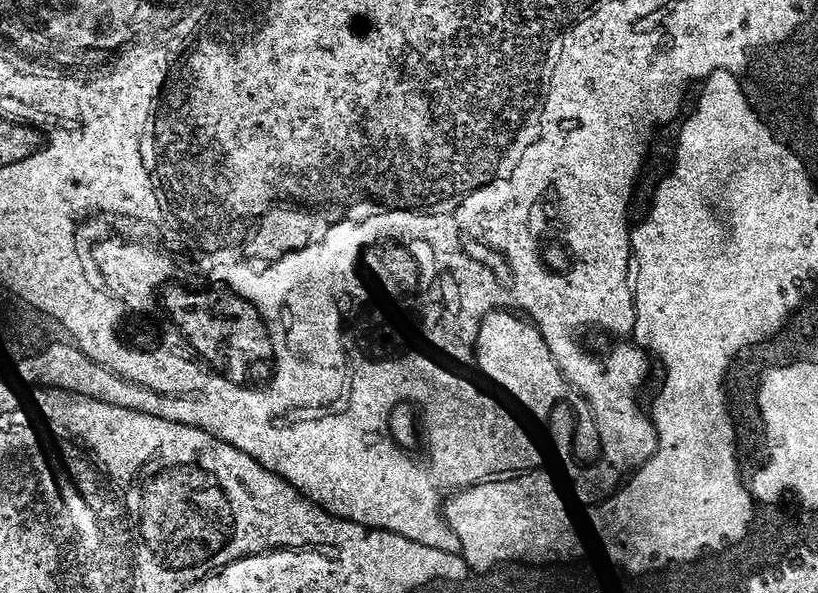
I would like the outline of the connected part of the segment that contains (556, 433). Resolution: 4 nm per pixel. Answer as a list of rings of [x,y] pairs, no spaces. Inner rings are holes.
[[[497,310],[486,314],[486,318],[480,323],[480,328],[474,333],[474,339],[477,350],[484,356],[488,381],[493,385],[496,383],[514,403],[521,404],[528,410],[529,414],[544,427],[545,434],[552,437],[553,450],[560,456],[570,455],[575,448],[576,451],[583,450],[594,436],[593,409],[560,373],[535,323],[515,311]]]

